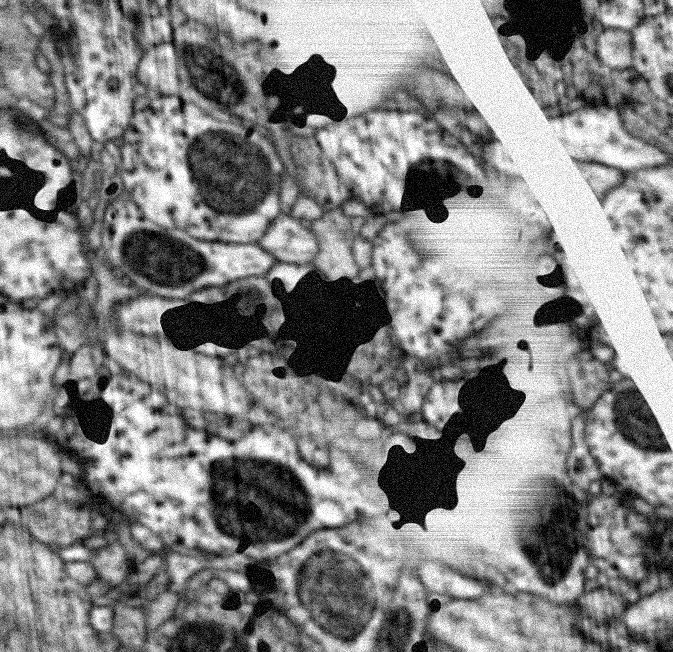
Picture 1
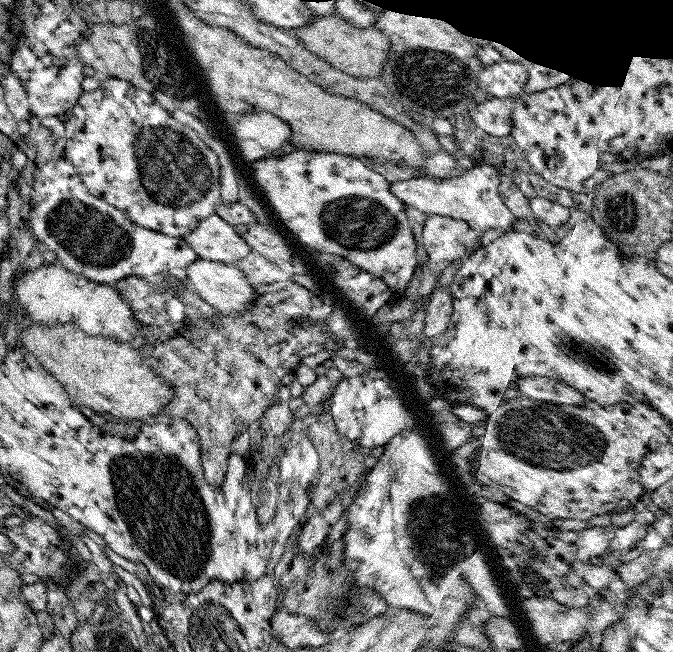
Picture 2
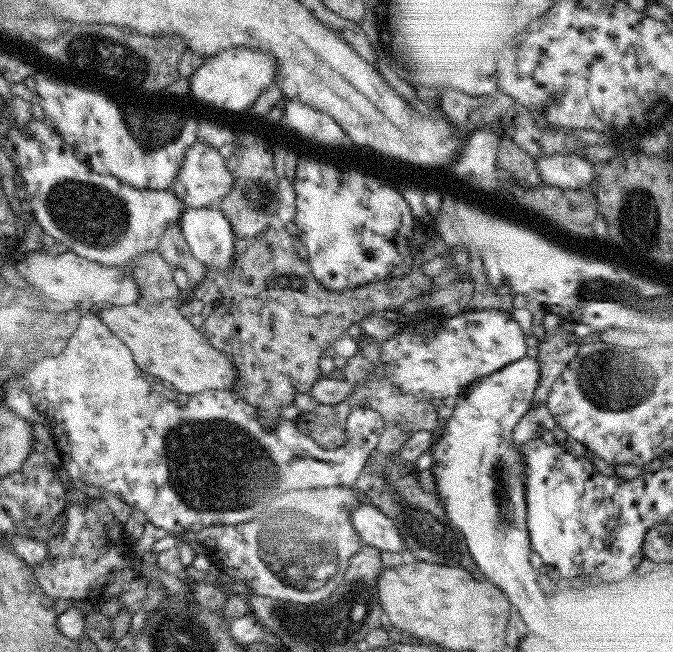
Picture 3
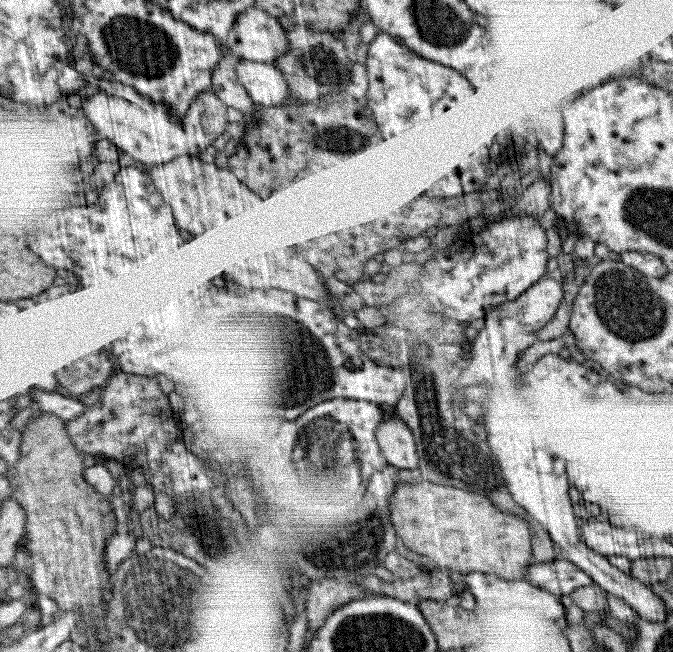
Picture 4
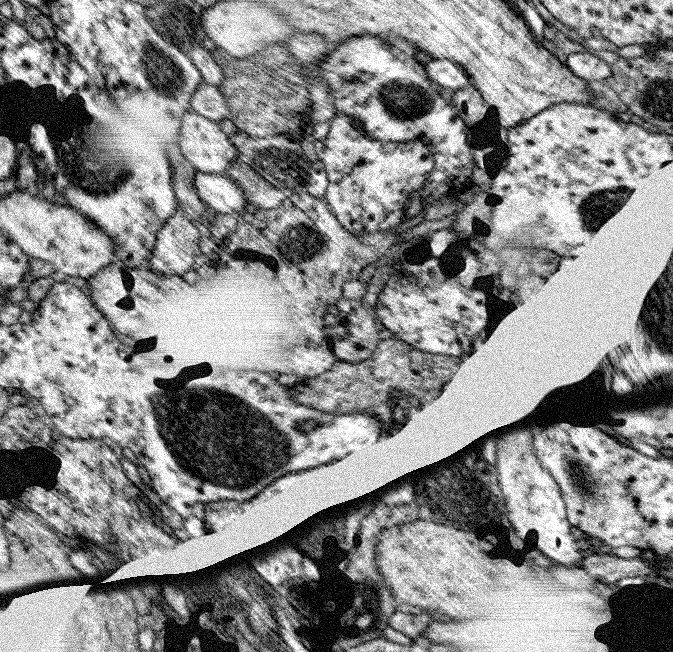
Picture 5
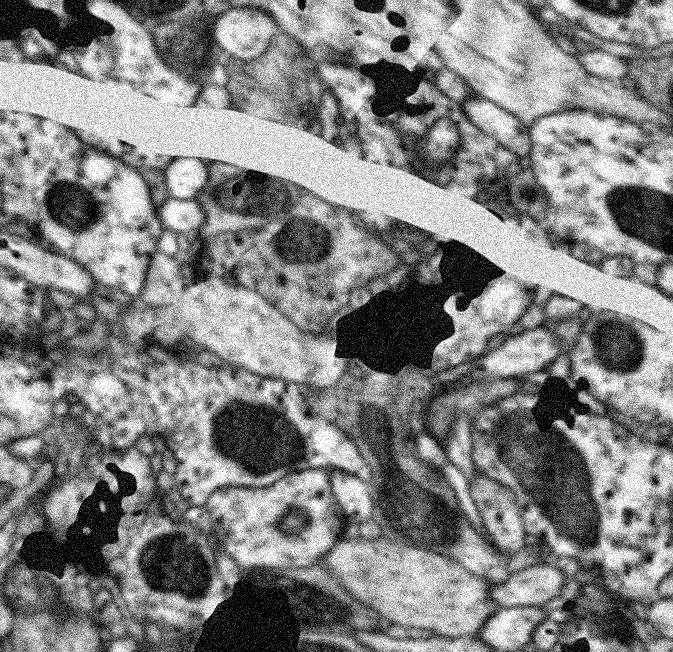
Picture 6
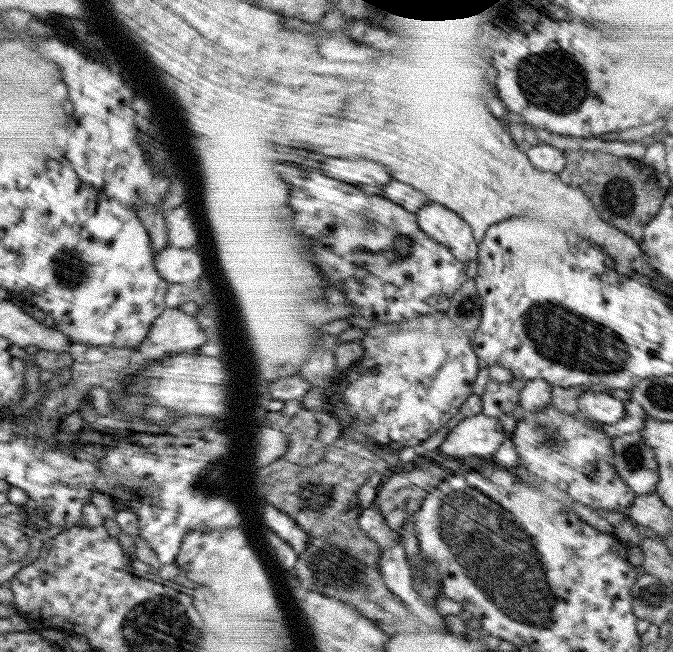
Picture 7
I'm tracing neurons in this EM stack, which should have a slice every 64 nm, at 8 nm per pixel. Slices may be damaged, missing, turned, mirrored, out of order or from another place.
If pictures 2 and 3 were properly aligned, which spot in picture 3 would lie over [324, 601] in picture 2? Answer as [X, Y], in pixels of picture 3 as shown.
[413, 517]

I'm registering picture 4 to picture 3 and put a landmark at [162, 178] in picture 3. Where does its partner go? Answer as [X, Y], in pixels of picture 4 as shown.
[222, 30]

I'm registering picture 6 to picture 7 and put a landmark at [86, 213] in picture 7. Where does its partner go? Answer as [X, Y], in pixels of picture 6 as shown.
[85, 158]

